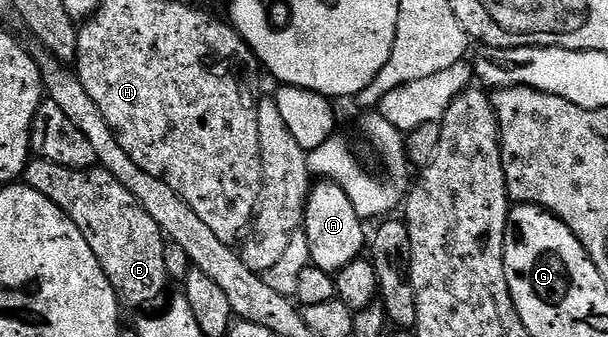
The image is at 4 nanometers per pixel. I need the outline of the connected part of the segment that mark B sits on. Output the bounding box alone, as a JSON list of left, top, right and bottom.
[24,158,168,308]

